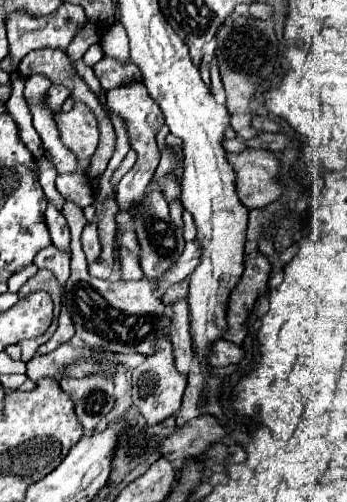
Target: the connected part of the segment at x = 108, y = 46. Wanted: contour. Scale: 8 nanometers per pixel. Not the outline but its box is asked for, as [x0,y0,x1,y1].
[101,25,129,61]

